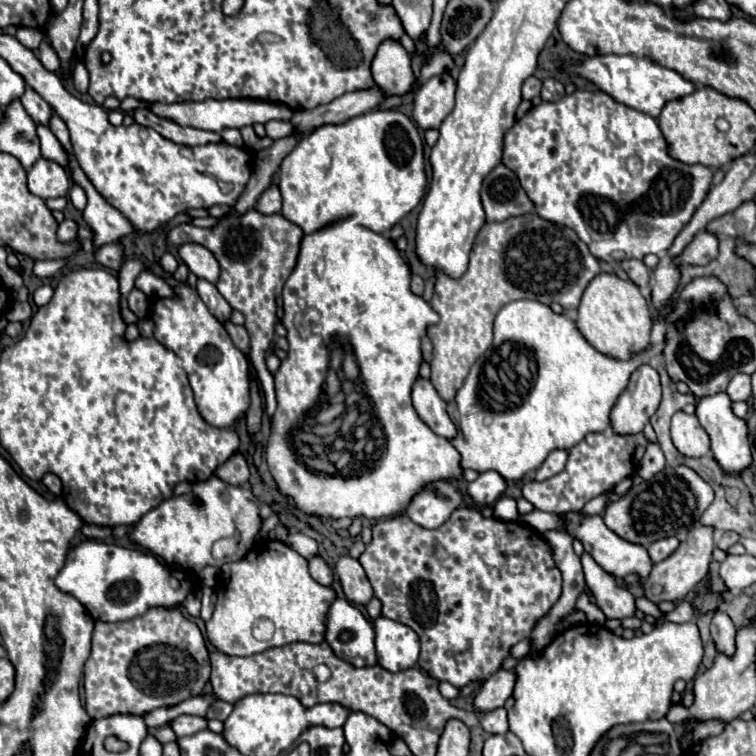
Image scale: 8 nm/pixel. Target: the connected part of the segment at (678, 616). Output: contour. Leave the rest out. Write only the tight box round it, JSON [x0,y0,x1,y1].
[656,599,694,625]

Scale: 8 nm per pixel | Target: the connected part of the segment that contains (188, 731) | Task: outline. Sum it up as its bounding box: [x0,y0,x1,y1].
[172,715,208,737]

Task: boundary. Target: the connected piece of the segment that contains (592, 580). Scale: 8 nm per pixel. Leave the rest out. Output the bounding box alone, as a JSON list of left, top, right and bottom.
[582,553,636,619]

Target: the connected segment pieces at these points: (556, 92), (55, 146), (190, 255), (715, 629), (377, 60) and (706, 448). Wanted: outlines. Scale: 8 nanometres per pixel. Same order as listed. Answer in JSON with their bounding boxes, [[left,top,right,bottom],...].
[[542,79,564,101],[36,125,70,169],[178,243,220,283],[710,609,736,655],[372,39,416,97],[672,411,710,457]]

